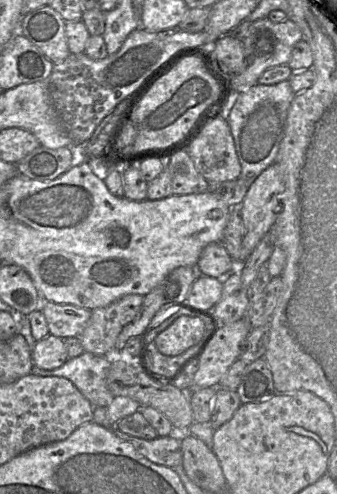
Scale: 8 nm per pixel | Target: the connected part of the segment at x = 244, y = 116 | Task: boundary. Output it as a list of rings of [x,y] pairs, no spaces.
[[[285,80],[273,85],[255,84],[235,93],[234,98],[228,98],[224,112],[241,165],[237,179],[242,179],[247,187],[274,163],[284,137],[288,110],[295,95],[289,80]]]

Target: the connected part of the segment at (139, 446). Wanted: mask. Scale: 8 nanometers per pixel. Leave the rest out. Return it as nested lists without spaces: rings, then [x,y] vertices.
[[[116,427],[112,429],[118,438],[130,443],[138,453],[151,462],[167,467],[182,464],[182,438],[158,436],[152,440],[144,440],[122,433]]]

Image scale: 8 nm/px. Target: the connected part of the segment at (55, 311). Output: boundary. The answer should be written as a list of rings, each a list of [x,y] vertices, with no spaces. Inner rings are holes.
[[[44,302],[41,312],[46,318],[49,334],[60,338],[78,336],[91,316],[91,310],[53,302]]]

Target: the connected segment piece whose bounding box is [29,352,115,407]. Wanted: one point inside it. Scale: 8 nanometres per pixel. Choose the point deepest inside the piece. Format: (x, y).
(88, 372)

